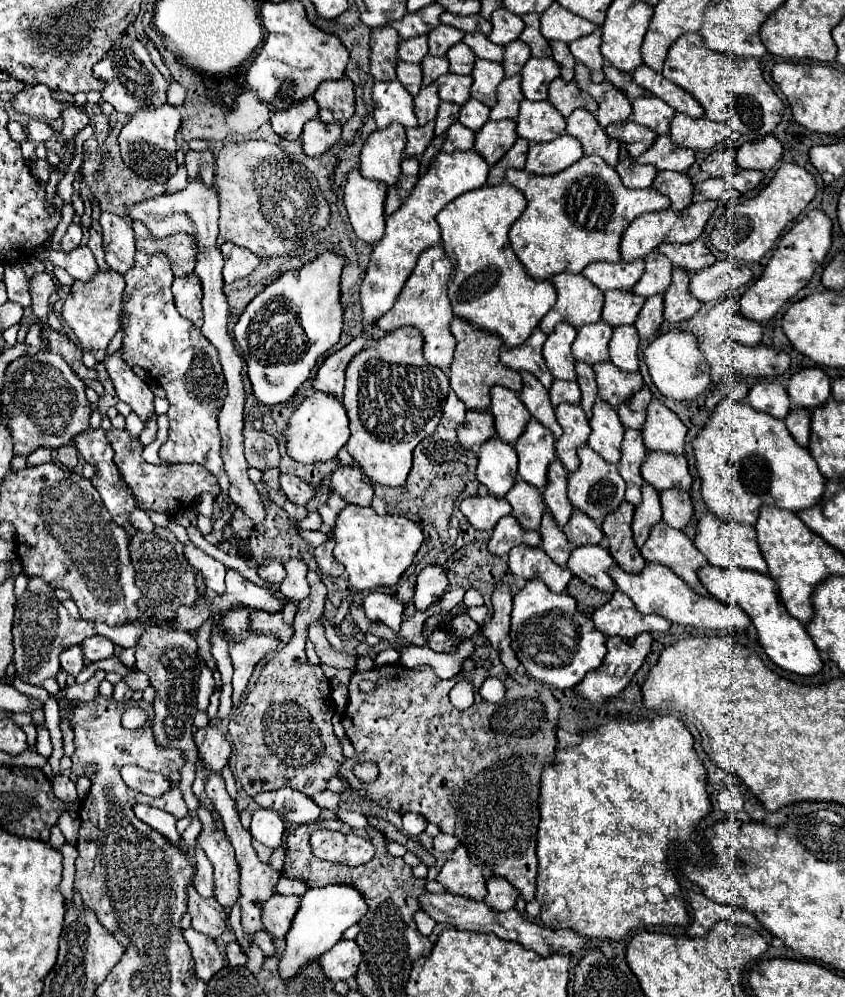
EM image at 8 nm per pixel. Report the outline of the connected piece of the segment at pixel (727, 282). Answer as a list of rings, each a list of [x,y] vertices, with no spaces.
[[[722,259],[694,273],[690,277],[690,291],[698,301],[710,303],[710,301],[718,301],[724,293],[746,285],[750,279],[752,279],[752,271],[746,265],[738,261]]]

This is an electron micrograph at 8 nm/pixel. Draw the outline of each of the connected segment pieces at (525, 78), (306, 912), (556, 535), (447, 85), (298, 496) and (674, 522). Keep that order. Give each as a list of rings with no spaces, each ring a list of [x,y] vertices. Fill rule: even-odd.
[[[528,59],[522,69],[522,93],[530,101],[544,101],[548,97],[548,85],[560,77],[558,63],[552,59]]]
[[[326,885],[318,889],[308,889],[300,897],[300,909],[296,911],[296,917],[292,919],[292,927],[286,933],[286,949],[278,963],[278,973],[284,981],[292,981],[306,963],[312,963],[320,959],[336,941],[342,939],[342,933],[356,925],[360,917],[366,913],[366,901],[364,897],[348,887],[348,885]]]
[[[548,509],[544,511],[538,533],[542,535],[542,549],[550,555],[550,559],[556,561],[558,565],[566,565],[566,561],[570,557],[570,543],[568,543],[564,531],[552,519]]]
[[[446,73],[436,79],[436,85],[440,89],[440,99],[464,105],[470,99],[470,87],[472,87],[472,77],[464,75],[454,75]]]
[[[282,475],[282,477],[280,477],[280,485],[282,485],[282,491],[286,493],[286,497],[288,497],[292,503],[306,505],[306,503],[314,497],[314,489],[308,487],[302,479],[298,479],[298,477],[294,477],[294,475]]]
[[[666,489],[660,493],[662,503],[662,519],[674,527],[684,529],[692,517],[692,501],[690,495],[682,489]]]

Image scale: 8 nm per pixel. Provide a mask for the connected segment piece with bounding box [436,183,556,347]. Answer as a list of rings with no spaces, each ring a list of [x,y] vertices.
[[[500,183],[496,187],[482,185],[474,191],[468,191],[456,197],[454,201],[450,201],[436,215],[436,221],[442,231],[442,247],[448,253],[450,261],[454,263],[454,273],[452,273],[452,279],[448,281],[448,297],[454,313],[488,333],[500,335],[506,347],[522,345],[530,337],[530,333],[540,325],[540,319],[556,303],[554,285],[550,281],[532,279],[524,271],[522,263],[518,261],[516,253],[508,243],[508,231],[514,225],[514,221],[524,213],[524,209],[526,209],[526,199],[520,193],[520,189],[516,189],[510,183]]]

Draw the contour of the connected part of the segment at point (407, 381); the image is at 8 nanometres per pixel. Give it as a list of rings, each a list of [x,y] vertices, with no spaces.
[[[394,329],[394,333],[386,333],[372,347],[366,347],[352,357],[346,367],[346,389],[342,395],[342,405],[348,413],[352,431],[346,449],[368,479],[388,487],[398,487],[406,483],[406,477],[412,467],[412,449],[424,437],[430,437],[434,433],[442,417],[442,403],[446,403],[448,393],[450,381],[446,373],[430,365],[422,355],[422,333],[418,333],[418,329]]]

